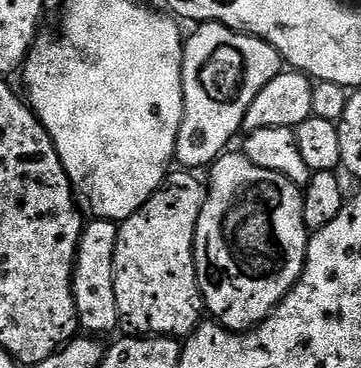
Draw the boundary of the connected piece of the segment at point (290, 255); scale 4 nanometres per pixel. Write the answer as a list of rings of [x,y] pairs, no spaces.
[[[223,153],[209,168],[204,209],[196,225],[194,264],[198,287],[207,312],[230,331],[252,331],[278,307],[278,303],[296,285],[306,264],[308,232],[304,225],[303,188],[275,171],[252,165],[241,153]]]

